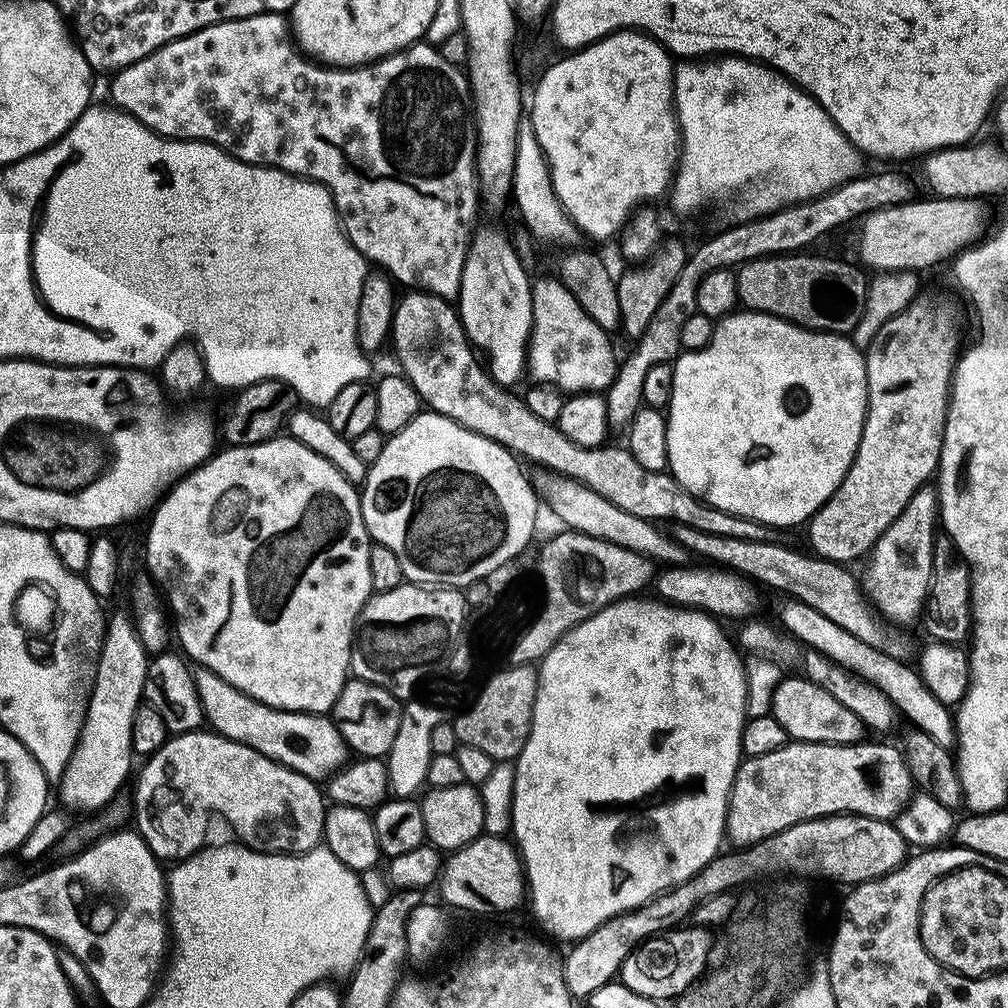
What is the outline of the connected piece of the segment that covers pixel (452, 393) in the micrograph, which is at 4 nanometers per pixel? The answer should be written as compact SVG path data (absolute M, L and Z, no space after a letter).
M412 290L407 293L408 297L401 299L396 305L396 320L392 323L391 343L396 343L396 356L400 359L403 375L418 390L421 401L431 411L440 416L448 416L451 420L457 420L464 428L476 432L479 436L487 436L489 440L504 445L509 452L525 461L533 460L536 464L542 464L549 473L568 477L586 485L594 494L614 502L622 510L634 514L643 520L661 522L660 520L673 520L673 525L684 525L694 530L705 532L708 535L721 536L728 539L763 540L771 541L774 536L773 529L767 528L753 520L747 520L741 516L735 516L729 512L719 512L711 508L699 496L691 496L688 491L677 482L675 476L668 472L651 472L642 466L638 466L638 458L628 451L627 447L612 448L579 448L566 434L562 434L559 427L548 424L542 418L534 418L530 414L527 403L520 400L511 391L505 390L492 379L491 375L476 361L477 349L473 348L469 340L464 323L460 321L459 311L449 301L441 296L431 296L429 292Z

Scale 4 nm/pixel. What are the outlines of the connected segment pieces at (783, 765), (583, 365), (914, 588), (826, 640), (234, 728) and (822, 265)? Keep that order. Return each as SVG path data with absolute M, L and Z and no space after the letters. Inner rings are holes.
M791 741L771 754L747 757L739 768L728 804L726 836L737 849L747 849L767 838L808 821L839 815L893 821L907 808L916 785L904 752L888 744L822 744Z
M559 279L536 280L532 289L534 302L534 318L536 327L532 334L532 342L528 349L527 371L540 386L555 386L565 394L604 394L616 380L618 359L612 349L613 337L595 324L594 318L583 309L575 298L575 294L564 287Z
M925 486L910 506L882 534L867 557L868 569L862 575L862 589L885 621L893 626L912 626L924 615L928 594L932 591L932 563L935 558L934 533L938 528L938 496Z
M788 600L785 603L780 612L780 620L796 639L810 646L811 651L827 657L836 667L843 668L849 675L883 693L899 713L901 711L911 720L914 724L912 726L917 731L926 733L937 744L949 750L955 747L955 717L951 709L945 707L930 694L915 667L912 667L909 663L890 658L888 654L884 654L880 650L875 650L875 648L852 636L850 632L846 632L846 630L834 624L826 616L822 616L820 612L800 601Z
M197 667L194 675L207 727L219 736L250 746L250 750L258 750L258 754L317 782L327 781L349 763L348 743L327 715L271 708L242 694L209 668Z
M785 254L752 260L739 269L736 281L740 304L749 312L776 316L810 332L848 334L864 315L869 290L865 269L844 260L827 260L812 254Z

